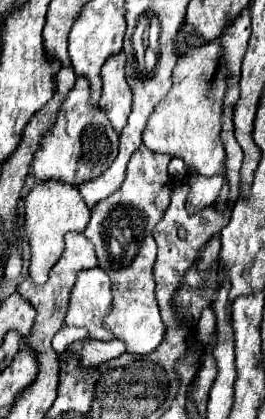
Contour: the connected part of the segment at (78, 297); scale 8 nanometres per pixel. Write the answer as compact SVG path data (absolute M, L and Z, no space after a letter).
M100 268L78 272L78 278L70 290L66 326L82 326L88 330L88 340L112 340L112 334L98 324L100 316L106 316L112 302L110 280Z

